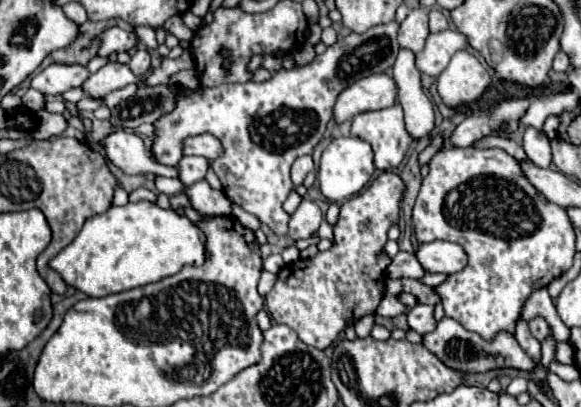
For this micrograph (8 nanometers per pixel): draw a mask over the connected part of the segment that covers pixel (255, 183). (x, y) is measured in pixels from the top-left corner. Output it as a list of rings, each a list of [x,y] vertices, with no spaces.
[[[390,21],[390,23],[384,23],[384,25],[374,25],[374,27],[370,27],[370,31],[362,33],[362,35],[350,33],[350,35],[344,37],[342,41],[336,41],[334,45],[330,45],[322,55],[316,55],[308,65],[294,67],[294,69],[290,69],[290,71],[288,71],[288,69],[280,69],[278,73],[274,73],[272,79],[268,79],[268,81],[264,81],[264,83],[254,83],[254,81],[250,81],[250,83],[222,83],[222,85],[216,85],[216,87],[202,87],[200,91],[196,91],[196,89],[186,89],[186,87],[178,87],[178,85],[170,85],[170,87],[174,87],[176,105],[174,105],[174,109],[172,109],[170,113],[162,115],[162,119],[154,121],[154,131],[156,131],[156,133],[154,133],[154,143],[152,143],[152,147],[150,147],[152,157],[154,157],[158,163],[162,163],[162,165],[172,165],[172,167],[176,167],[178,161],[184,157],[182,149],[184,149],[186,137],[200,135],[200,133],[212,133],[212,135],[218,137],[220,143],[224,145],[224,155],[214,161],[214,173],[216,173],[218,179],[222,181],[222,187],[224,187],[226,197],[228,197],[232,203],[236,203],[238,207],[242,207],[244,211],[256,215],[256,217],[258,217],[264,225],[268,225],[276,235],[286,235],[286,233],[288,233],[288,219],[290,219],[290,217],[282,211],[282,203],[286,201],[286,197],[288,197],[290,191],[294,189],[294,183],[292,183],[292,179],[290,179],[290,167],[292,167],[292,163],[294,163],[300,155],[310,155],[312,149],[316,147],[316,143],[322,139],[322,135],[324,135],[324,131],[326,131],[326,123],[332,119],[332,107],[334,107],[334,103],[336,103],[336,97],[338,97],[338,93],[340,93],[342,89],[346,89],[348,83],[354,83],[354,81],[358,81],[358,79],[362,79],[364,75],[370,75],[370,73],[384,73],[386,69],[390,69],[390,67],[394,65],[396,55],[398,55],[398,49],[400,49],[400,47],[398,47],[398,41],[396,41],[396,33],[398,33],[398,23],[396,23],[396,21]]]

